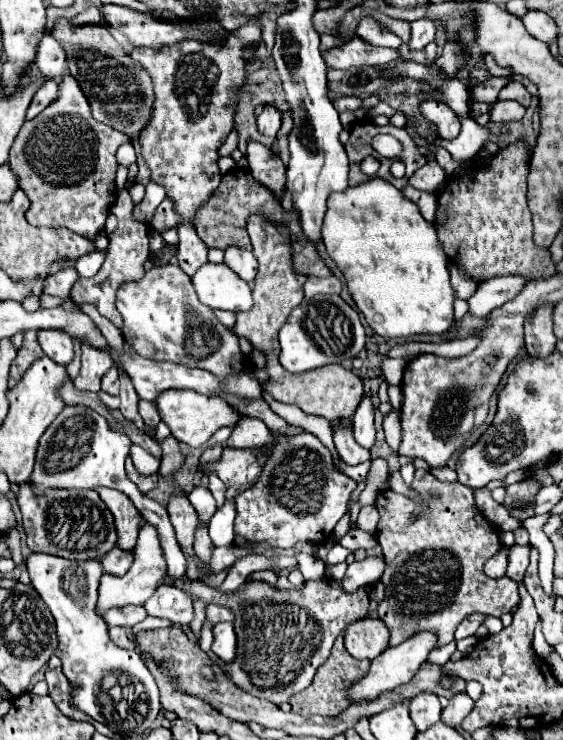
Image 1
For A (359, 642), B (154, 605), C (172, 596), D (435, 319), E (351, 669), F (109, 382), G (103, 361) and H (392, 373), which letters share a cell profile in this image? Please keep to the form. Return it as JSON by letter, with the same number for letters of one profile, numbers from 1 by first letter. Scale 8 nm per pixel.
{"A":1,"B":2,"C":2,"D":3,"E":4,"F":5,"G":6,"H":7}

